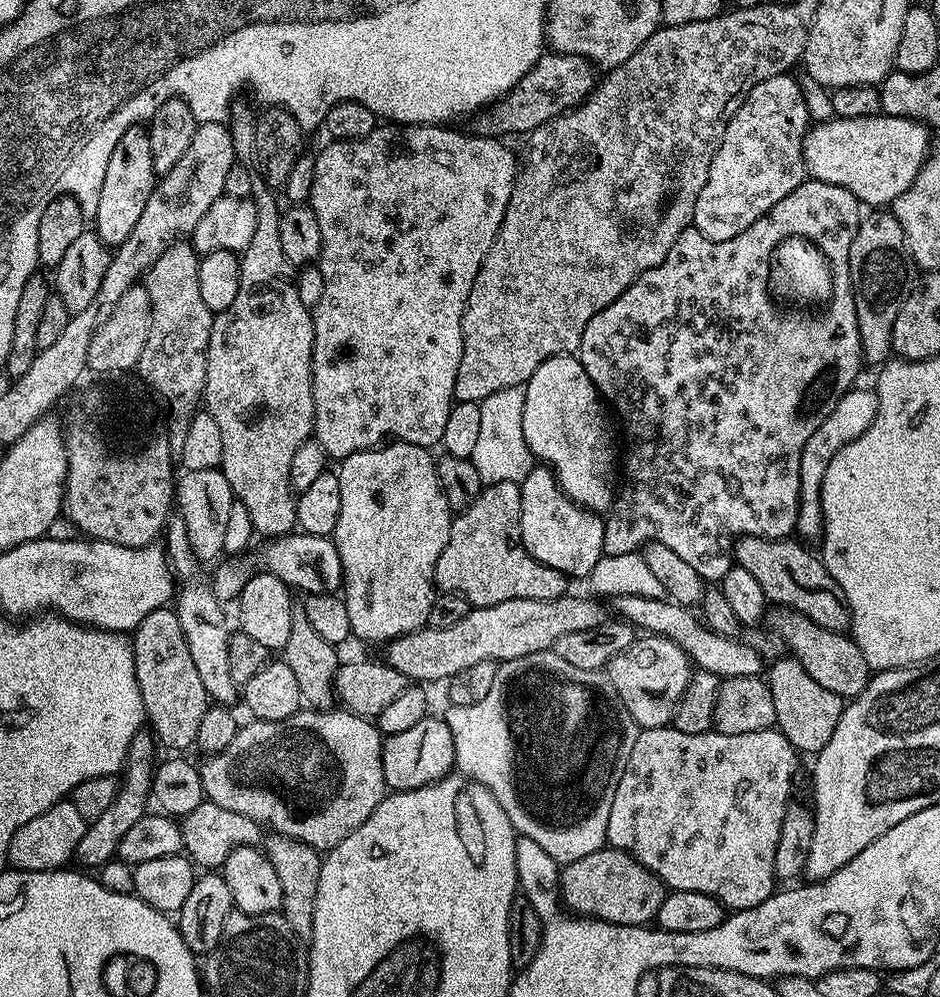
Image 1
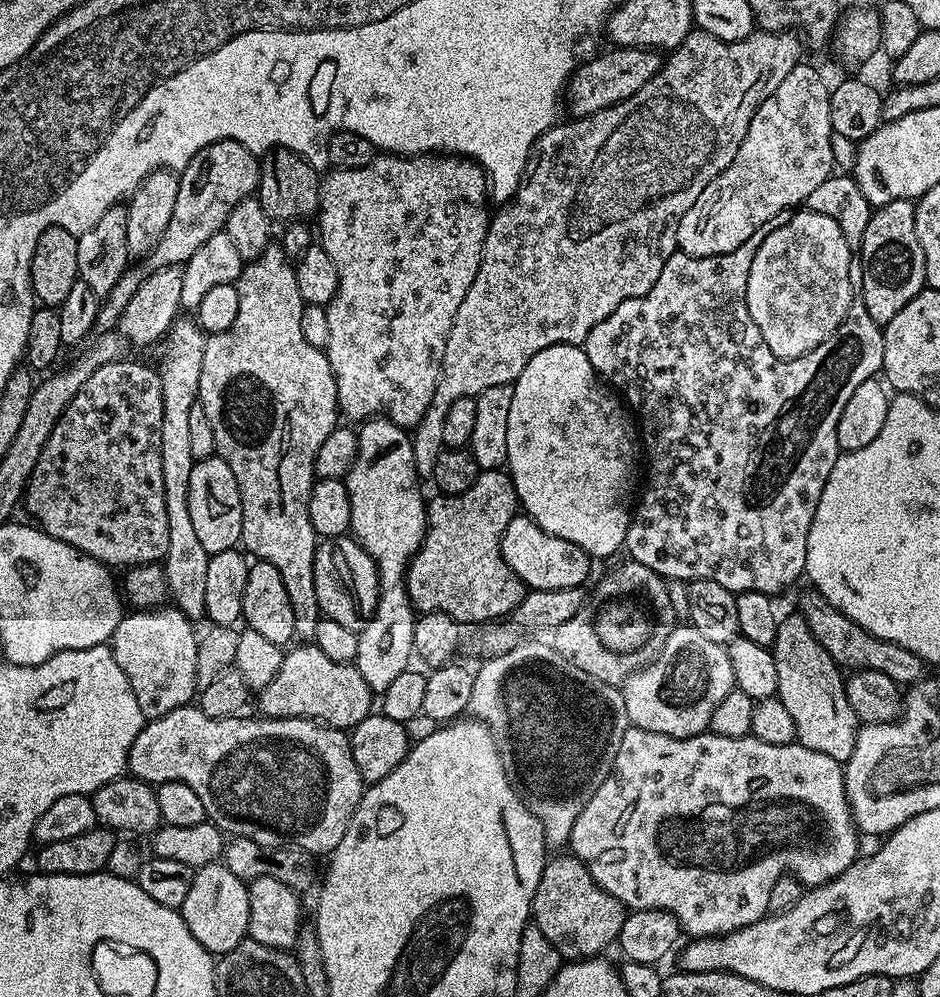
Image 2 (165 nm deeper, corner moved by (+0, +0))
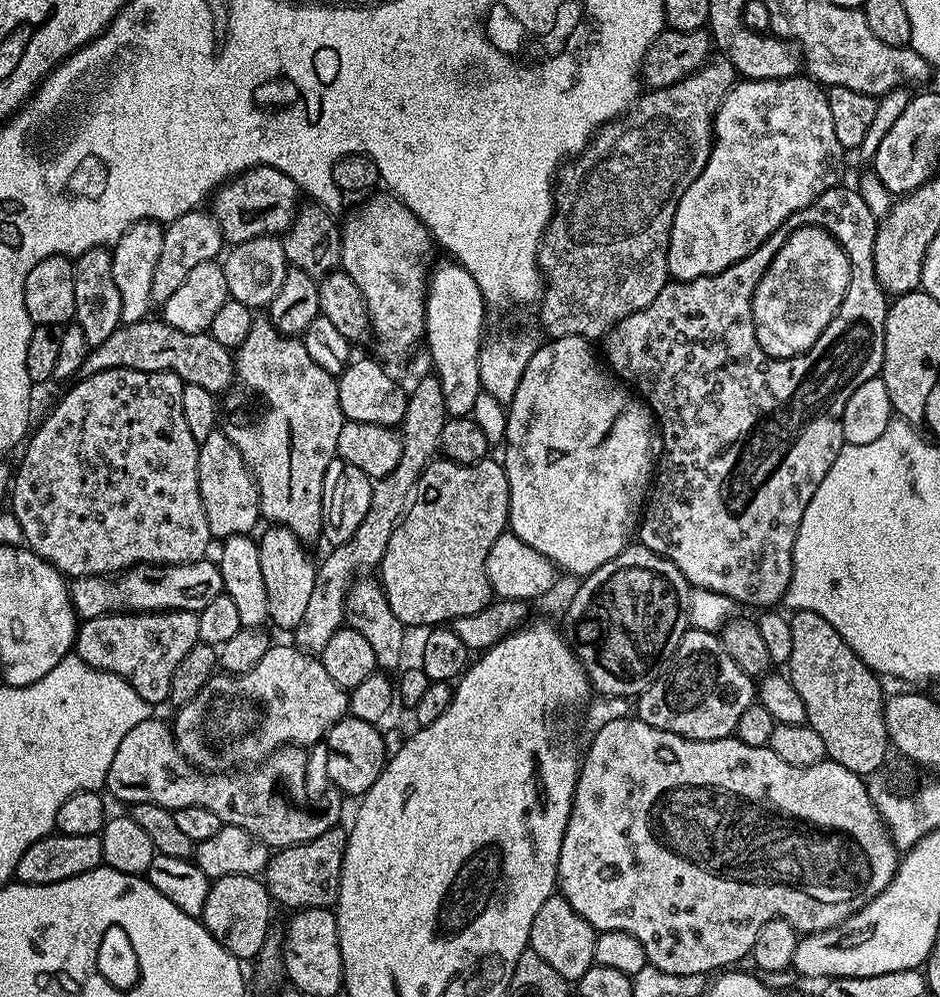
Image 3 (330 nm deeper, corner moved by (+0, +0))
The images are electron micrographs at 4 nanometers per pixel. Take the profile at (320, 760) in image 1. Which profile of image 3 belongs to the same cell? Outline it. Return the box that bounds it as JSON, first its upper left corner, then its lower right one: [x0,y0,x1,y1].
[104,719,341,850]

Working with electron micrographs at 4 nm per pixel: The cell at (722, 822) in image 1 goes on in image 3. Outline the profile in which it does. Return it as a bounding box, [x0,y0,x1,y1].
[558,718,898,974]

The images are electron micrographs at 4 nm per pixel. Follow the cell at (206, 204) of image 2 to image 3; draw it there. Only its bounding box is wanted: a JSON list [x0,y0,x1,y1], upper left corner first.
[210,164,302,245]

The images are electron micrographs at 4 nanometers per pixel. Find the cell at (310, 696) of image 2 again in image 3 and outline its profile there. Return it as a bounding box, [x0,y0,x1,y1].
[171,643,349,772]

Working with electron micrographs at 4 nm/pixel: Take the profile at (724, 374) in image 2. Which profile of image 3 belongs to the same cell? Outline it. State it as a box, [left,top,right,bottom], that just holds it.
[602,186,890,610]

